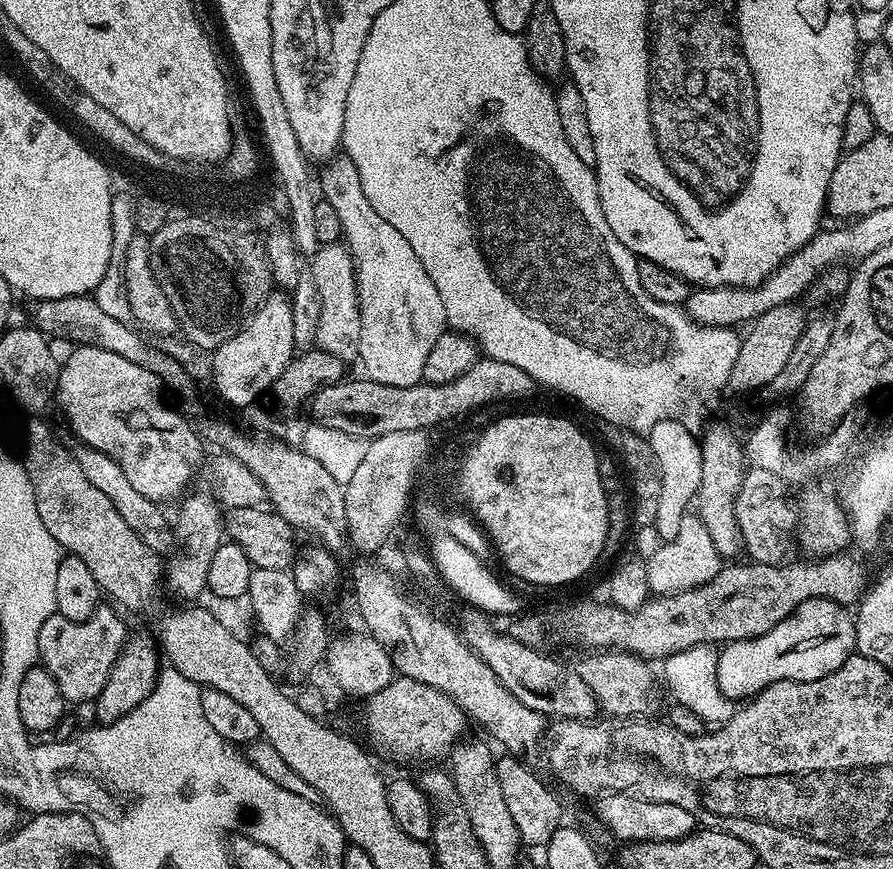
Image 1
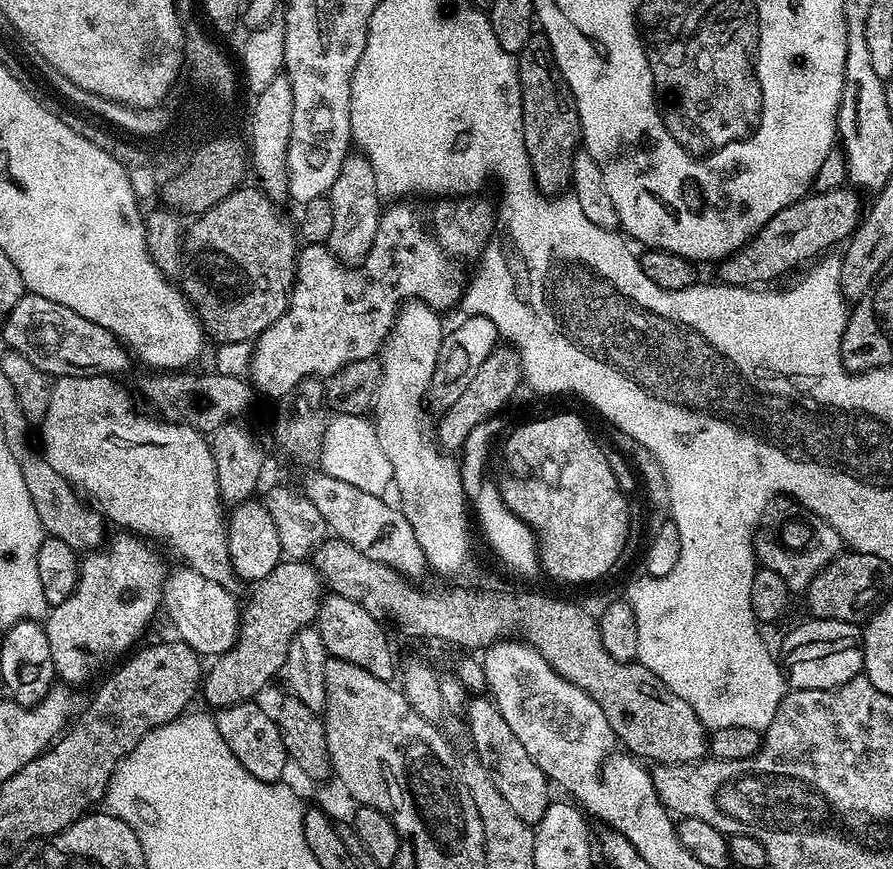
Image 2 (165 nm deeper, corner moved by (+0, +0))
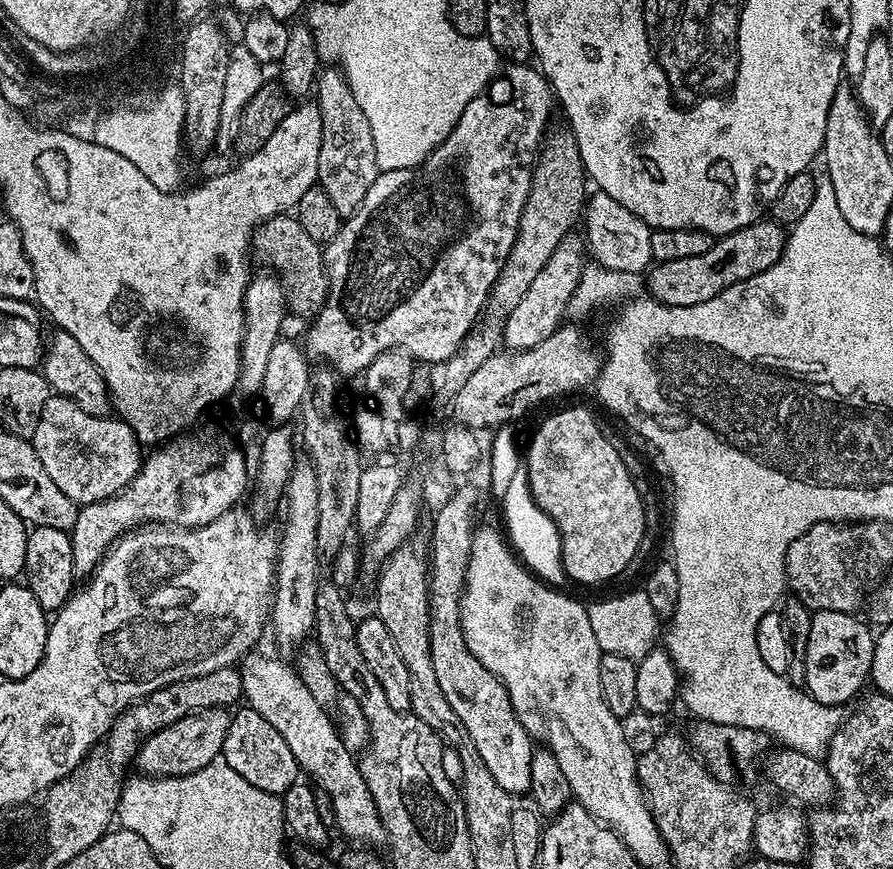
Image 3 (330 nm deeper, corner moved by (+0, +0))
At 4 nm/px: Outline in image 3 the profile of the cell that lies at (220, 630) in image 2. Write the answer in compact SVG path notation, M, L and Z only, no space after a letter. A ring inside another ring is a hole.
M256 655L245 656L238 665L244 687L243 699L246 701L247 707L262 714L262 718L266 718L266 722L270 722L270 726L274 726L274 730L278 730L278 734L282 734L282 738L286 738L286 746L290 746L290 754L294 754L301 769L307 775L309 772L313 776L311 779L314 781L315 787L329 796L330 802L333 803L333 812L336 815L335 827L340 828L341 834L349 836L352 842L363 842L368 846L376 846L372 844L383 845L386 837L380 815L374 806L374 798L362 778L357 757L350 750L346 750L337 725L332 725L331 718L324 713L327 712L325 705L314 702L314 694L310 694L310 690L306 690L299 675L291 667L288 669L282 661L275 660L272 656Z

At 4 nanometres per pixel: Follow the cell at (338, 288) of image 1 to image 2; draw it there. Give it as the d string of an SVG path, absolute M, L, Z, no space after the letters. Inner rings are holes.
M349 154L342 162L342 170L338 170L338 178L334 178L334 186L328 192L330 206L334 206L334 230L330 230L328 249L336 259L349 265L363 261L364 255L374 242L374 234L378 234L378 222L382 211L382 198L378 194L378 186L374 182L374 172L368 160L362 154Z

